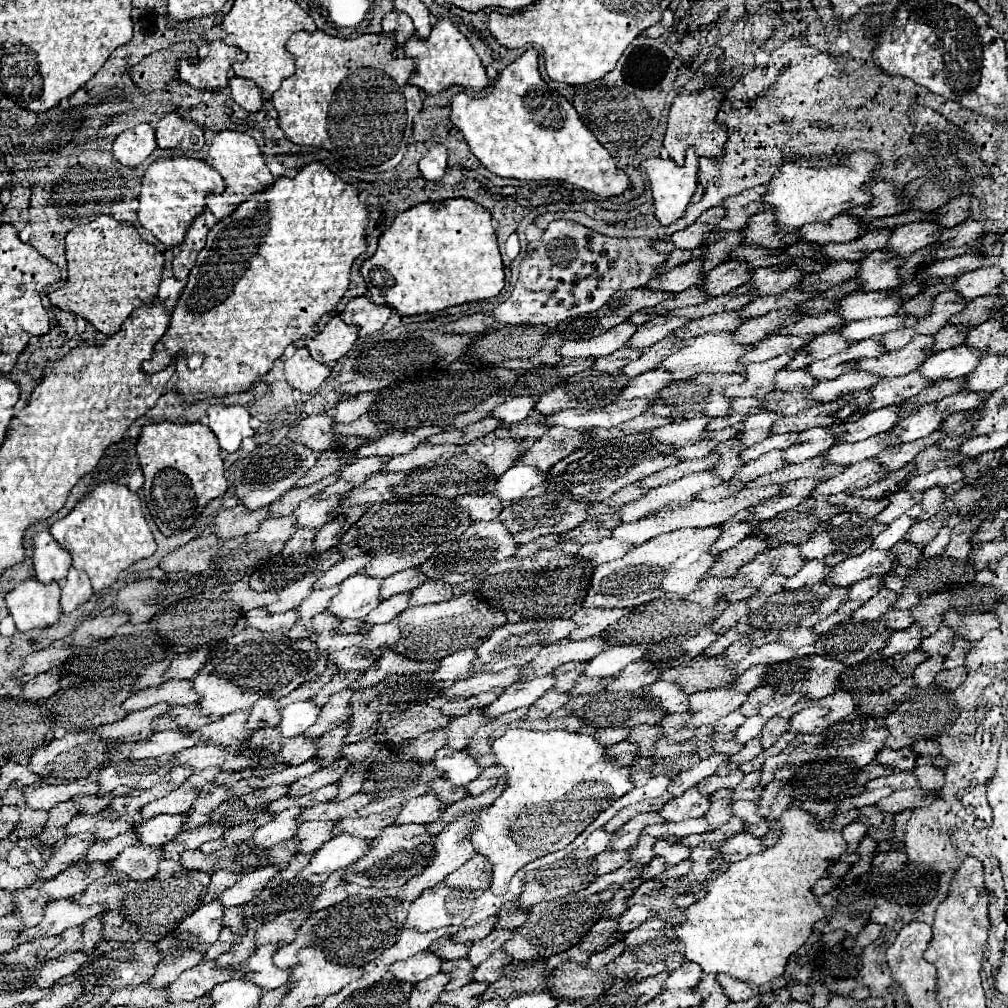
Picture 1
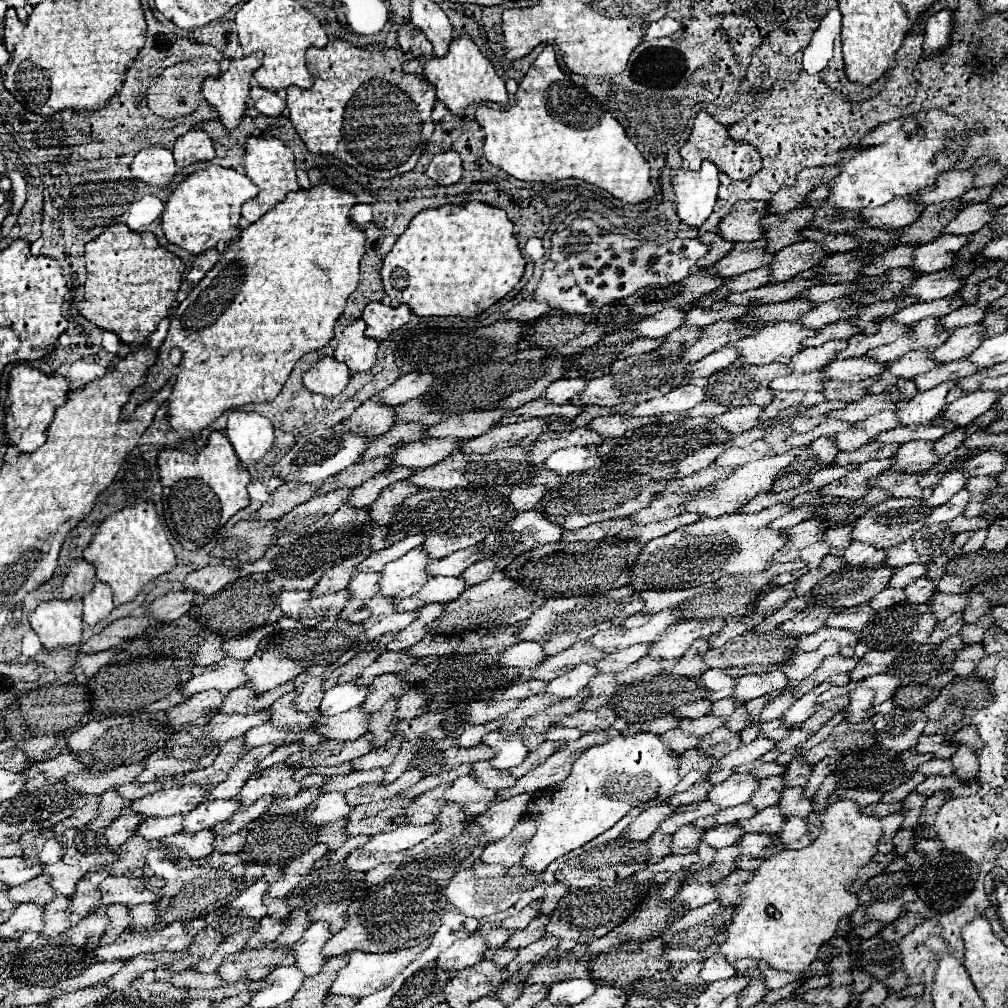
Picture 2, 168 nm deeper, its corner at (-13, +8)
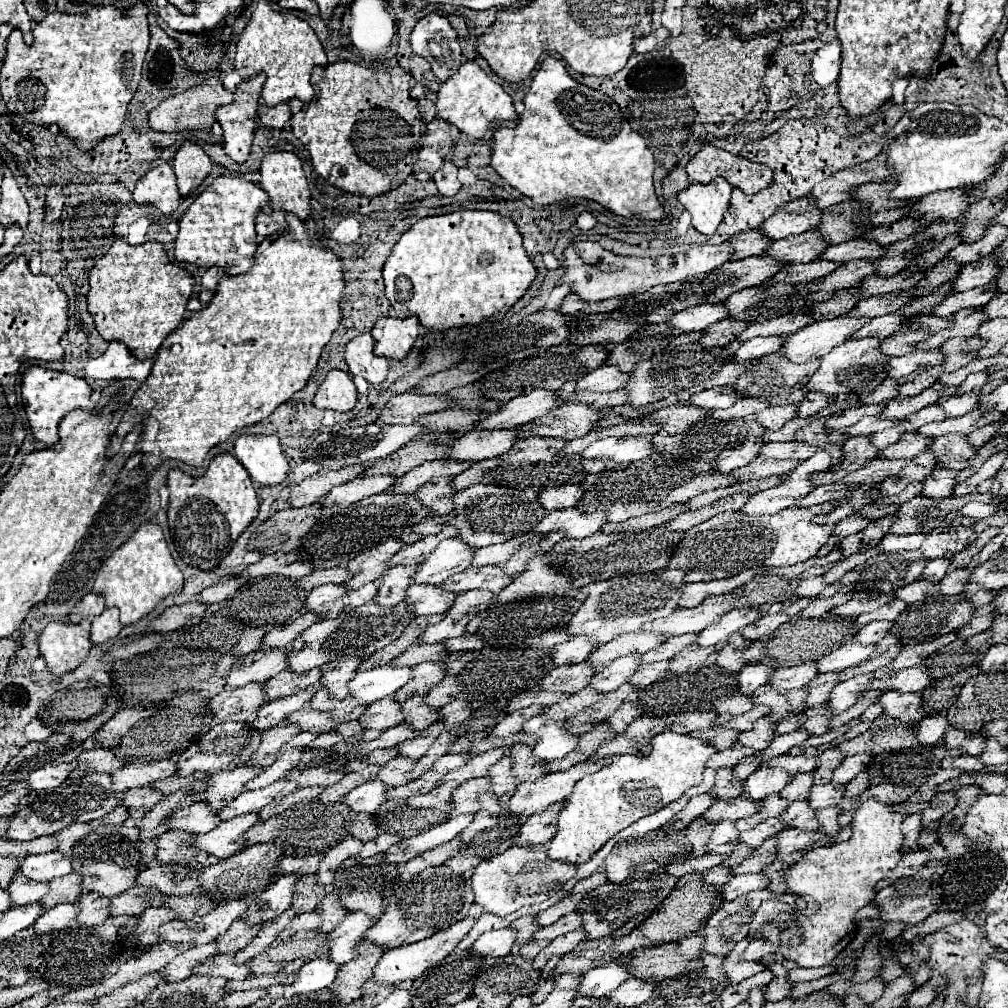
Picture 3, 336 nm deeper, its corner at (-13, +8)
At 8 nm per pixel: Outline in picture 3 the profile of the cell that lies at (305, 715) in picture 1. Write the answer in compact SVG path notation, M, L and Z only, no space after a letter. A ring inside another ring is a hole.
M382 665L370 671L360 671L350 681L350 697L362 703L374 703L386 695L396 693L412 679L412 667Z

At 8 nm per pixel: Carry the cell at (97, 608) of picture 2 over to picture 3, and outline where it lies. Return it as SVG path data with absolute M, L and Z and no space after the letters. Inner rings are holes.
M106 609L102 615L92 619L90 639L94 645L102 645L120 633L122 625L118 621L118 609Z

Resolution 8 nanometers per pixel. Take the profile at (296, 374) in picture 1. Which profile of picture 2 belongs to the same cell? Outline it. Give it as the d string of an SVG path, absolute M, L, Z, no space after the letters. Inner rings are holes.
M320 357L304 373L304 387L312 393L334 397L346 387L350 375L350 369L344 363L338 363L334 357Z

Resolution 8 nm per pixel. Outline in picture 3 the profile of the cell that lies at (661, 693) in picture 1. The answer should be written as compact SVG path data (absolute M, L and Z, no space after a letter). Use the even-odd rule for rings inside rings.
M748 665L744 667L738 675L740 675L740 685L738 685L738 691L744 693L744 695L752 695L758 687L766 685L772 675L774 675L776 669L772 667L766 667L766 665Z

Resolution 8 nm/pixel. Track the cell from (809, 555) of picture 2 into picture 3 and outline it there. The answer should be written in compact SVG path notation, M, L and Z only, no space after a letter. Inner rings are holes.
M858 533L858 535L850 535L850 537L846 537L838 547L842 549L842 555L848 557L848 555L852 555L852 553L858 553L860 545L862 545L862 535Z

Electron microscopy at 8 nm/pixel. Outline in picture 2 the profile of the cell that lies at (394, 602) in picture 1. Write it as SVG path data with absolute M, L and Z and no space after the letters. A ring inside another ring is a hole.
M432 577L416 593L416 599L426 603L448 603L464 591L464 579L460 577Z

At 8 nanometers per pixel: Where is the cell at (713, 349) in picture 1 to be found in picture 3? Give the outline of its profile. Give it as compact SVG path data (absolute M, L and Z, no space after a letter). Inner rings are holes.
M848 315L830 321L810 323L808 327L788 335L780 353L792 363L806 363L810 359L830 353L832 347L848 341L866 323L868 319L850 319Z

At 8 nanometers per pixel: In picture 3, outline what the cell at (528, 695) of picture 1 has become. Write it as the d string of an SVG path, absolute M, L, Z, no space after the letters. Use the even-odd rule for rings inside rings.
M630 655L630 657L622 657L612 661L602 673L598 673L592 681L590 687L594 687L596 691L602 693L610 693L616 691L620 685L624 685L640 667L642 667L642 659L640 655Z

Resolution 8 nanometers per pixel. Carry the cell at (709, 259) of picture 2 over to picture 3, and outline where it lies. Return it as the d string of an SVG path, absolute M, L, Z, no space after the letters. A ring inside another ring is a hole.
M746 229L746 231L738 233L738 235L734 235L730 239L730 243L734 243L734 249L736 249L734 257L738 257L738 259L752 257L752 255L764 255L768 251L768 247L772 245L770 237L762 235L756 229Z

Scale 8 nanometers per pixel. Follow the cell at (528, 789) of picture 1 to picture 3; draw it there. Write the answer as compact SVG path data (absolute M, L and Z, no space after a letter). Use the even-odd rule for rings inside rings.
M674 731L660 733L658 737L650 739L650 753L626 753L614 759L612 765L602 767L594 775L576 783L572 795L568 797L568 805L560 813L558 819L558 833L550 841L550 857L568 861L568 863L582 863L588 861L590 855L600 851L616 833L622 831L620 823L620 807L618 801L612 801L612 793L620 791L648 791L648 793L668 793L670 799L678 801L690 787L702 783L702 773L706 769L706 761L716 753L716 747L702 739L680 735Z

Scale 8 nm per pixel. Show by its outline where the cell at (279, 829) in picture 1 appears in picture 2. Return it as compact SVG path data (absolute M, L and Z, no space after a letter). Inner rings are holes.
M326 793L304 809L304 819L314 825L324 825L346 817L350 809L352 807L346 803L344 793Z

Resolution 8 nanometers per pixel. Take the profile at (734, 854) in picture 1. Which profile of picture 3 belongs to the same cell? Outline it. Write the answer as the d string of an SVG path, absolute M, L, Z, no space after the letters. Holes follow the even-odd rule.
M828 807L828 809L820 809L818 811L818 819L820 819L820 831L828 833L828 835L838 835L840 833L840 823L838 823L838 817L840 817L840 807Z

